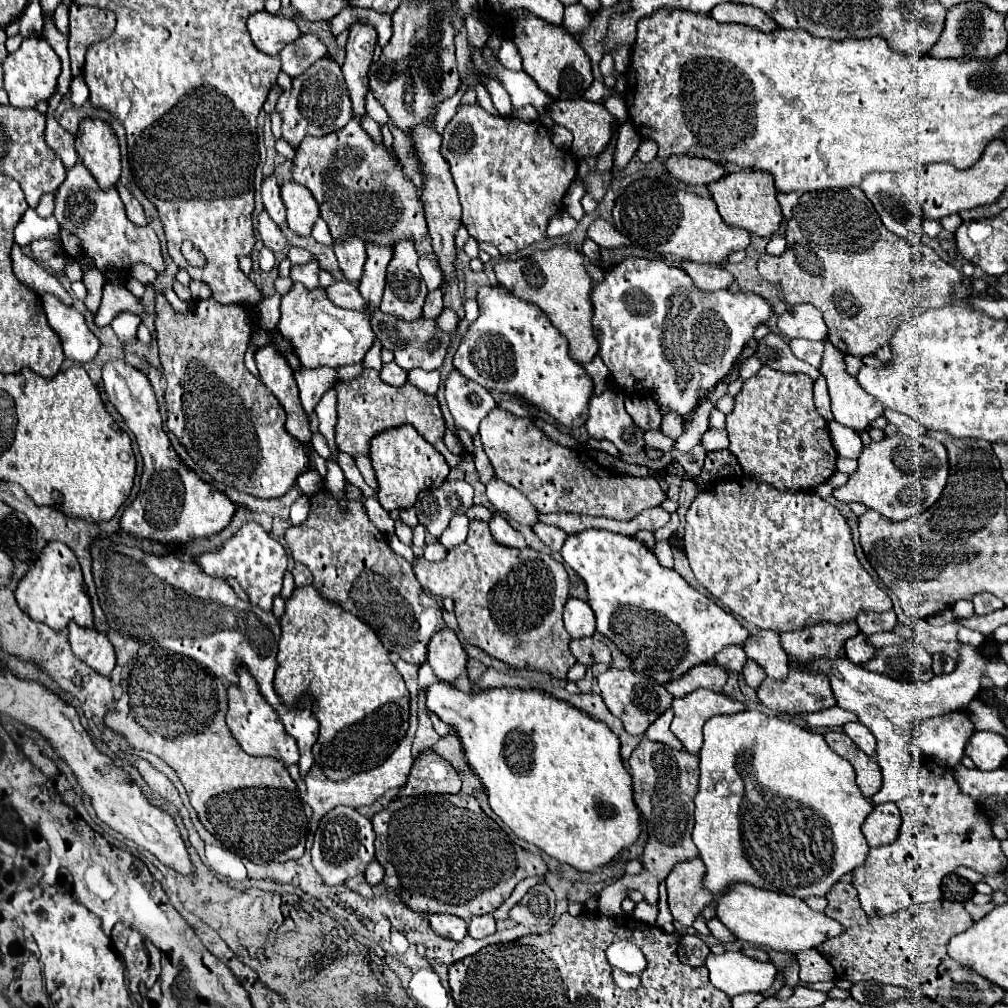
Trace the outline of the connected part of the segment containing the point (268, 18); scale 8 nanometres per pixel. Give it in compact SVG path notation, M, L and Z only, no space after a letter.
M267 10L255 12L247 20L251 40L257 50L269 56L277 56L287 42L301 36L297 24L281 14L269 14Z

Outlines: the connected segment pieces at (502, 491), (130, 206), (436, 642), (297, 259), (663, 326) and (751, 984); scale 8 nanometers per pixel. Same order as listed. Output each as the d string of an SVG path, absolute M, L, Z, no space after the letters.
M491 478L487 482L487 498L497 512L517 520L519 524L533 528L539 522L537 510L533 508L533 504L517 488L509 486L499 478Z
M117 184L117 190L119 190L119 196L125 204L125 210L127 210L127 218L135 224L135 226L145 226L147 224L147 218L145 218L145 212L143 212L143 206L129 194L129 190L123 186L123 184Z
M447 626L431 638L427 646L427 664L433 668L437 680L445 684L453 684L459 676L467 674L467 652Z
M291 246L289 252L287 252L287 258L291 260L291 264L305 264L309 260L313 260L313 254L305 248L297 248L297 246Z
M625 258L607 268L601 282L593 282L593 332L599 342L599 356L611 372L613 384L623 392L649 392L663 414L675 412L685 422L693 420L695 410L717 384L733 370L739 354L753 338L757 326L767 324L775 314L773 306L759 294L743 290L701 292L693 280L661 258Z
M740 952L711 953L705 966L709 970L711 984L729 994L729 998L745 992L765 992L777 976L771 962L757 962Z

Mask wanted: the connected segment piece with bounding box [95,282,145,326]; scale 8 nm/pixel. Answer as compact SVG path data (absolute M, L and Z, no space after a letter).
M107 282L103 286L101 306L95 312L95 324L97 326L107 326L121 312L131 312L131 314L137 314L139 318L143 318L145 316L145 306L143 306L141 298L133 296L125 286Z

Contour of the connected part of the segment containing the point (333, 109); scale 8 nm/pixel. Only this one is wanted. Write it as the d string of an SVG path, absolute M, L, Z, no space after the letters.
M329 56L319 58L305 74L293 78L291 90L279 96L275 110L283 120L283 138L293 148L297 148L305 136L323 136L343 128L353 118L353 108L341 66Z

